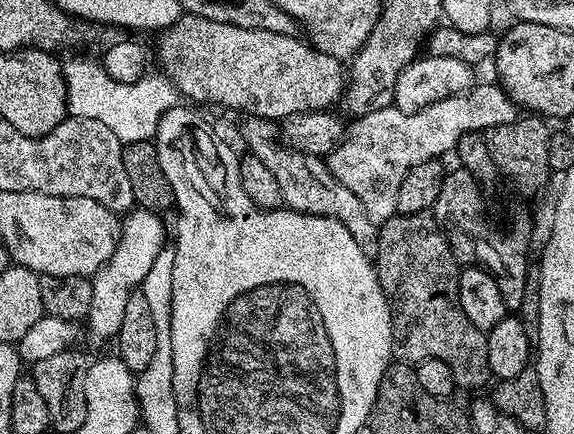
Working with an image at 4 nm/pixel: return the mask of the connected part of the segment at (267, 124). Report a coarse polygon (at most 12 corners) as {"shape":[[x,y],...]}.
{"shape":[[245,117],[258,156],[299,214],[338,220],[366,257],[377,223],[321,155],[293,150],[267,118]]}

